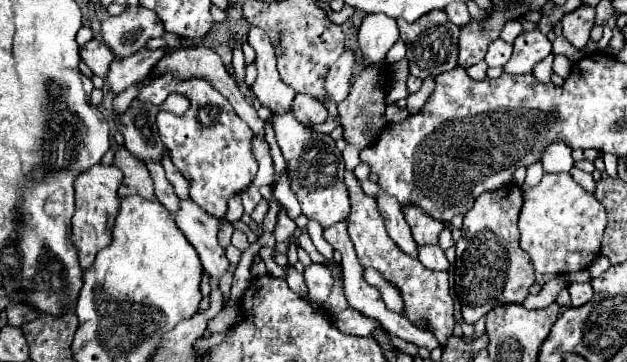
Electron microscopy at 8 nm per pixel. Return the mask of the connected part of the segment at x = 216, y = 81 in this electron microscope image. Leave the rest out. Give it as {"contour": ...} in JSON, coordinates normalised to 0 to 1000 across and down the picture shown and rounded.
{"contour":[[[285,130],[285,135],[276,135],[276,146],[270,146],[270,157],[257,163],[257,169],[250,174],[250,191],[244,191],[244,202],[238,207],[238,218],[257,213],[257,207],[276,207],[279,218],[289,218],[289,224],[292,224],[292,218],[295,218],[295,224],[298,224],[298,218],[327,218],[327,224],[333,224],[333,235],[340,235],[340,246],[346,246],[356,268],[365,273],[365,285],[372,290],[372,301],[375,301],[375,307],[381,312],[381,323],[400,351],[400,362],[410,367],[410,373],[419,373],[419,329],[413,329],[407,296],[391,279],[391,268],[388,268],[388,257],[381,251],[375,218],[368,218],[368,213],[362,207],[352,157],[349,157],[340,135],[330,135],[330,130],[311,130],[311,135]]]}

